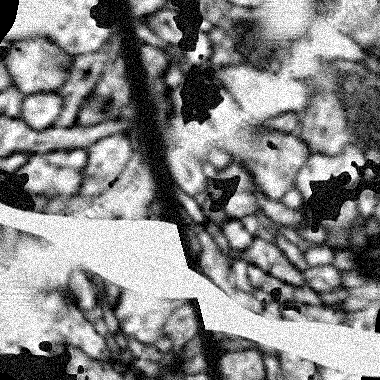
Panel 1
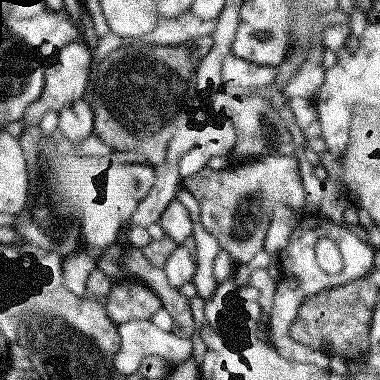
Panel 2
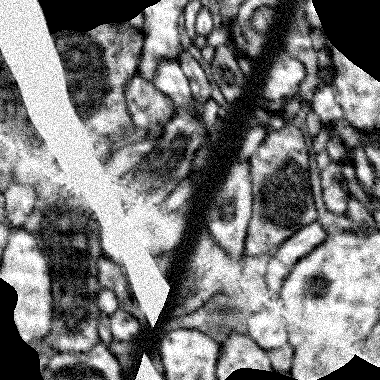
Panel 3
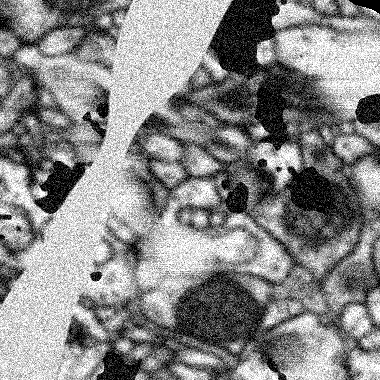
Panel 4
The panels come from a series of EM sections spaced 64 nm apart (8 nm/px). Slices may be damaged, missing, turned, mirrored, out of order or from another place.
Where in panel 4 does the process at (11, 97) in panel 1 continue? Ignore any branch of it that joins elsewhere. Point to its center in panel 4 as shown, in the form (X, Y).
(374, 339)

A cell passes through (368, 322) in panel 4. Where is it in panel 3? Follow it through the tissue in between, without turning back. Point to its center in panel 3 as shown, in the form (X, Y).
(263, 327)

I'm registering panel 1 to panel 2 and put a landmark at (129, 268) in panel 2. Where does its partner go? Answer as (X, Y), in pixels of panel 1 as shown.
(257, 154)

